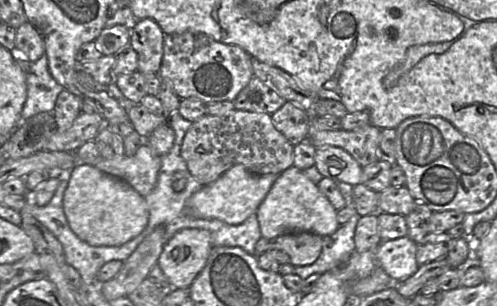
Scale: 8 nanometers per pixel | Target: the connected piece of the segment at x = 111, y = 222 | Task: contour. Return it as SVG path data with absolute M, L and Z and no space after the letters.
M88 164L71 170L63 208L71 230L91 246L121 246L142 233L149 221L149 208L142 195L122 179Z

